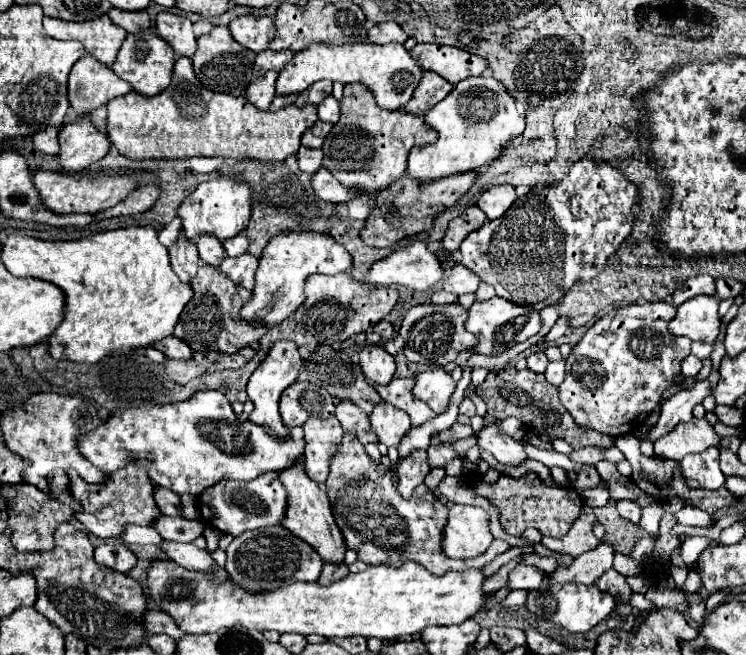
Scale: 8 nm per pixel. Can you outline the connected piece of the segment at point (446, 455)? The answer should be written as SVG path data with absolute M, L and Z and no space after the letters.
M439 444L439 446L429 446L427 450L429 454L429 466L437 468L437 466L445 466L449 464L457 454L449 444Z

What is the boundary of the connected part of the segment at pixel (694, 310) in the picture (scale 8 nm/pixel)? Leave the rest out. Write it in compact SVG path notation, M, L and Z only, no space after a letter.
M697 296L677 308L677 316L669 322L669 332L713 344L719 336L719 326L719 300L715 296Z

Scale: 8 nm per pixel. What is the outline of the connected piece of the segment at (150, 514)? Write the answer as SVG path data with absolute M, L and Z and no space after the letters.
M145 460L131 462L127 468L117 470L105 484L87 484L81 476L73 476L71 494L83 504L83 512L75 514L75 518L97 538L119 538L127 524L153 526L161 516L153 498L153 488Z

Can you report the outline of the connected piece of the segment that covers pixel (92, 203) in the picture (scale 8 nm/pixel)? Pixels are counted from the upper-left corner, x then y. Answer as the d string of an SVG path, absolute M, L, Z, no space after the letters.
M35 172L33 184L39 190L43 206L55 214L97 214L127 198L137 186L137 176L105 176L105 174L53 174Z

